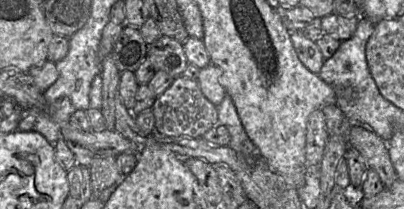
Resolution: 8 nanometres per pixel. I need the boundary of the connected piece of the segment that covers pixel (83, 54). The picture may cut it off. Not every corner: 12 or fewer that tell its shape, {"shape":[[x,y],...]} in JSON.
{"shape":[[90,18],[69,37],[47,88],[47,108],[23,111],[19,131],[49,143],[76,110],[87,110],[101,74],[104,27]]}

